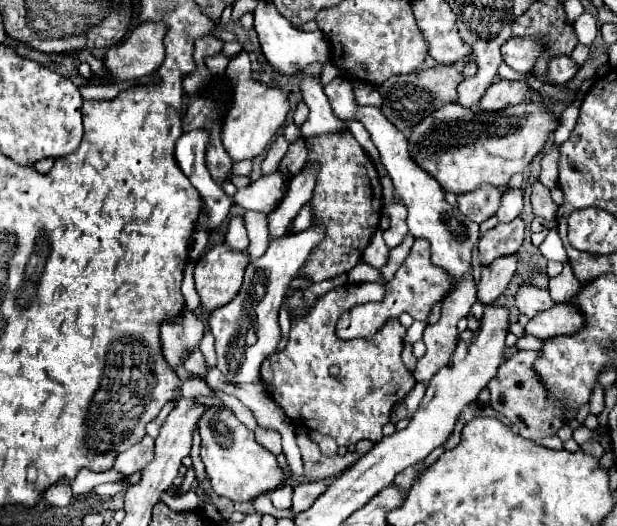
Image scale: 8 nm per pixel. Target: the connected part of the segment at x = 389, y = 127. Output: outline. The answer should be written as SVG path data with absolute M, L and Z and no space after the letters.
M336 77L334 81L330 81L324 87L324 91L326 91L326 97L330 99L330 105L332 105L332 111L336 113L336 117L340 117L340 119L358 119L358 121L364 123L364 127L370 133L376 149L380 151L380 161L384 163L388 175L394 181L394 195L396 195L398 203L402 203L408 209L408 229L410 229L410 233L416 239L426 239L430 243L432 265L442 267L452 277L452 289L430 311L430 323L432 323L432 319L440 317L444 299L458 287L458 283L466 275L472 275L472 269L474 269L472 251L474 251L474 247L478 243L478 237L480 237L478 225L468 221L458 209L454 209L446 203L440 183L436 179L432 179L426 171L422 171L418 165L414 165L414 161L410 159L410 153L408 153L408 139L404 137L404 133L400 129L396 129L392 123L388 123L388 119L382 115L382 111L378 107L358 107L356 105L352 85L350 85L348 79Z

